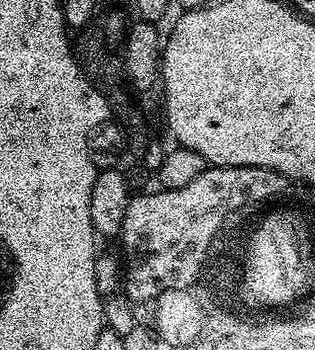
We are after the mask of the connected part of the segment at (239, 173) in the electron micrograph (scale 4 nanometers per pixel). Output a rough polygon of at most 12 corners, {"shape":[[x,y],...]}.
{"shape":[[208,166],[187,186],[133,195],[118,237],[126,278],[204,254],[225,212],[288,177]]}

